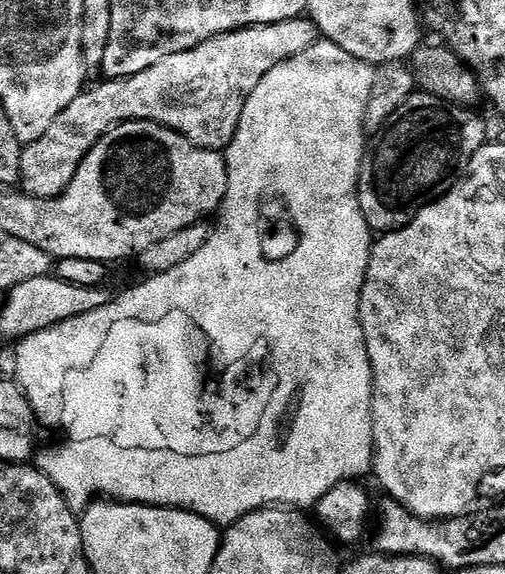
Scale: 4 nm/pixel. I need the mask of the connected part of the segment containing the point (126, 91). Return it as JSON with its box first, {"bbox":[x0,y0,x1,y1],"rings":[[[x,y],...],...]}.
{"bbox":[20,17,320,199],"rings":[[[299,17],[280,21],[272,25],[256,25],[245,27],[239,31],[229,31],[223,35],[212,37],[196,49],[188,49],[184,53],[172,53],[172,57],[164,57],[164,61],[156,61],[152,69],[144,69],[144,73],[136,73],[123,79],[106,79],[94,88],[83,90],[82,94],[52,121],[48,133],[40,137],[40,141],[25,144],[20,161],[21,190],[37,199],[54,199],[76,177],[76,169],[84,161],[86,154],[94,148],[114,127],[128,121],[152,121],[180,133],[188,141],[209,151],[222,151],[229,147],[238,131],[240,117],[244,113],[244,105],[248,97],[252,97],[252,89],[272,73],[281,63],[289,63],[294,55],[304,53],[312,44],[319,42],[320,36],[314,22],[308,17]]]}

